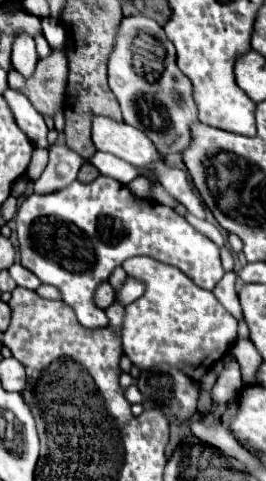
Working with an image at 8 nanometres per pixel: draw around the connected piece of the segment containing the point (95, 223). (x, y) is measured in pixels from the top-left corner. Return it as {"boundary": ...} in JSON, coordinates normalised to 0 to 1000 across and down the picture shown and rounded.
{"boundary":[[[368,366],[338,383],[308,383],[301,374],[278,374],[263,387],[195,403],[113,403],[68,428],[60,482],[68,482],[68,516],[75,516],[83,553],[120,561],[150,578],[158,590],[188,590],[218,599],[233,611],[233,628],[278,644],[293,669],[316,682],[406,678],[406,657],[391,653],[391,644],[353,636],[353,603],[383,582],[406,582],[421,561],[451,553],[474,536],[564,532],[594,545],[662,553],[737,595],[767,603],[805,603],[812,590],[842,574],[820,511],[797,499],[782,499],[767,486],[752,486],[737,474],[722,474],[692,457],[692,449],[677,449],[647,432],[594,428],[586,420],[504,412],[504,403],[466,383],[398,366]]]}

